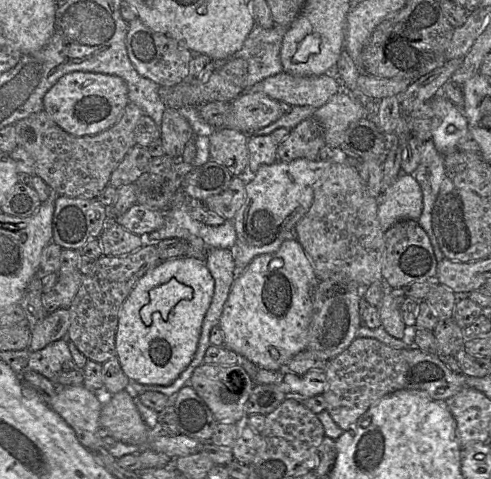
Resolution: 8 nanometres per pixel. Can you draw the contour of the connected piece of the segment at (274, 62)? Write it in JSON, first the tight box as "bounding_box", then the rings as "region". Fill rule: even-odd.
{"bounding_box":[231,24,286,88],"region":[[[256,24],[242,48],[231,55],[231,59],[242,58],[248,63],[245,88],[283,71],[280,50],[286,29],[279,25],[266,29]]]}

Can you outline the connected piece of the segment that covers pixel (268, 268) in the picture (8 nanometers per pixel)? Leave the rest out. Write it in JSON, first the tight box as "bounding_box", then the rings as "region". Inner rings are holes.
{"bounding_box":[219,239,321,370],"region":[[[285,239],[277,251],[273,253],[263,253],[255,256],[243,270],[243,272],[234,278],[229,290],[228,297],[224,303],[219,322],[220,328],[222,329],[224,335],[223,345],[238,355],[246,357],[255,363],[258,368],[280,370],[281,367],[287,365],[289,360],[295,354],[306,349],[308,341],[308,328],[313,313],[312,288],[315,287],[319,281],[321,280],[317,278],[307,254],[296,239]]]}

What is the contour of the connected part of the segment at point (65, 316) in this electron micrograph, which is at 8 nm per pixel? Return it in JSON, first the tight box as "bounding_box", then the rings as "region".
{"bounding_box":[28,308,69,351],"region":[[[59,308],[48,314],[31,330],[28,349],[38,351],[56,340],[66,338],[69,325],[69,308]]]}

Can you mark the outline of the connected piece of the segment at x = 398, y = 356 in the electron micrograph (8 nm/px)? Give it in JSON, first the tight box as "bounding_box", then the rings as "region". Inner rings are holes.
{"bounding_box":[322,337,469,432],"region":[[[356,337],[343,352],[330,359],[325,374],[328,384],[322,395],[326,411],[344,432],[352,428],[375,403],[398,390],[423,391],[434,400],[447,400],[469,387],[466,375],[450,369],[438,356],[419,347],[393,348],[366,337]]]}

